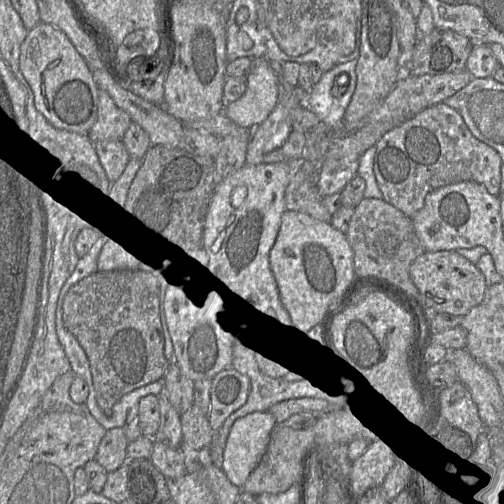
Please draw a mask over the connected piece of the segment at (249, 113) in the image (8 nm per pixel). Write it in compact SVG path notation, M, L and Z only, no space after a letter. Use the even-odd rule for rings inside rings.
M260 65L247 75L246 91L241 98L226 103L223 113L236 125L254 129L261 124L279 101L280 77L269 65Z

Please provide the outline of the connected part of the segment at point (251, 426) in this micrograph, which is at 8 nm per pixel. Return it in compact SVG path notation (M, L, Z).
M257 411L236 419L223 452L222 471L241 488L258 465L277 422L269 411Z

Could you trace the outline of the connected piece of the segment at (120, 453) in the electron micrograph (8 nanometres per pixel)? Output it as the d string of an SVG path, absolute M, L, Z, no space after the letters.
M123 428L108 430L98 448L95 460L111 473L126 463L128 440Z

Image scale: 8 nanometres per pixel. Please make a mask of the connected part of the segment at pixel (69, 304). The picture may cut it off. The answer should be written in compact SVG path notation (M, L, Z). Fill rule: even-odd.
M135 271L96 272L73 285L63 301L65 328L77 339L89 361L98 406L106 416L126 394L161 380L170 361L164 355L164 336L153 283Z

